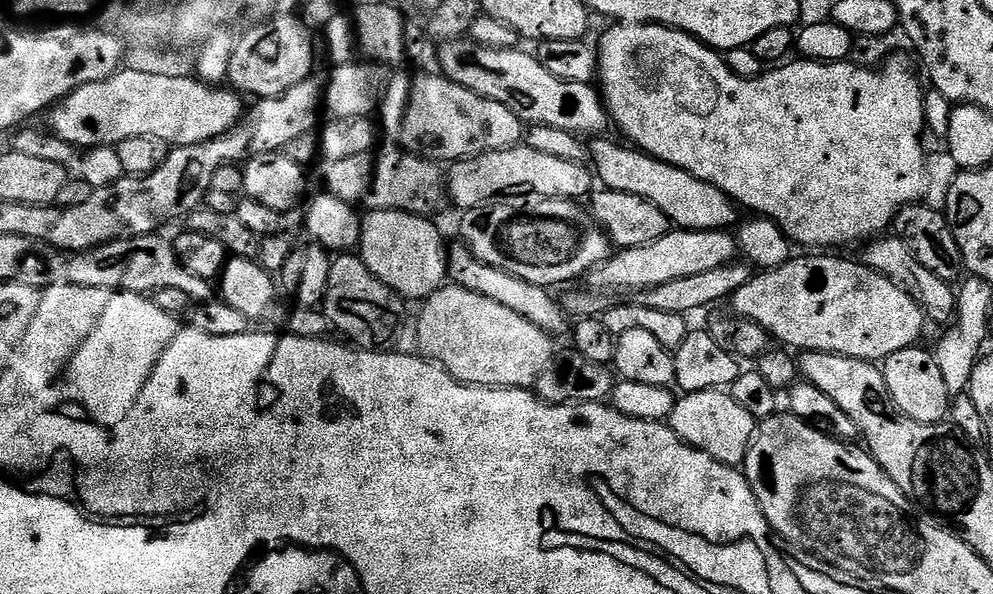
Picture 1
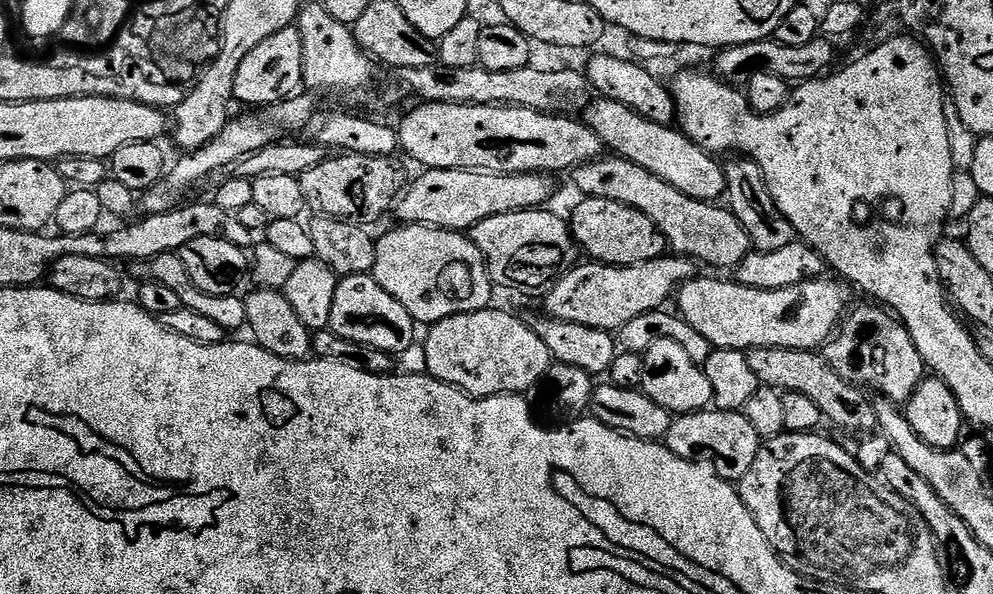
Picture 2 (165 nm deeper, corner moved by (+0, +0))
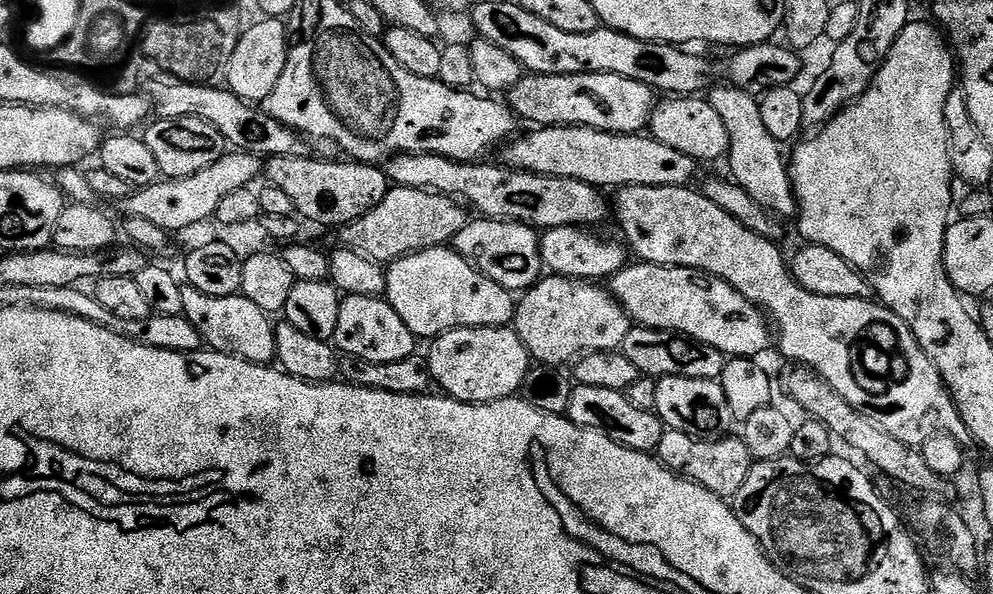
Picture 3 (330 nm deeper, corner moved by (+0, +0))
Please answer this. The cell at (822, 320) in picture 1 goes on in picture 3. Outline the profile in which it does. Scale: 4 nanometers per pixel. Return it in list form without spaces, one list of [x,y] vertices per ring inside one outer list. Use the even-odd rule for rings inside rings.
[[[632,262],[611,277],[610,291],[637,325],[667,332],[681,332],[683,336],[710,342],[710,346],[722,350],[725,357],[756,358],[761,355],[759,352],[764,352],[768,348],[770,324],[765,313],[742,294],[738,294],[738,290],[734,290],[727,282],[710,276],[707,272],[698,272],[695,268],[665,268],[662,264]]]

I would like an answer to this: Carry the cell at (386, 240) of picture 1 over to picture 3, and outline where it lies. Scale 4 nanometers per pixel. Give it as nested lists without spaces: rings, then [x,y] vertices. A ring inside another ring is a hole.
[[[451,246],[412,252],[391,261],[386,271],[387,302],[417,338],[435,338],[455,328],[502,328],[515,321],[517,301],[513,293],[498,286]]]

